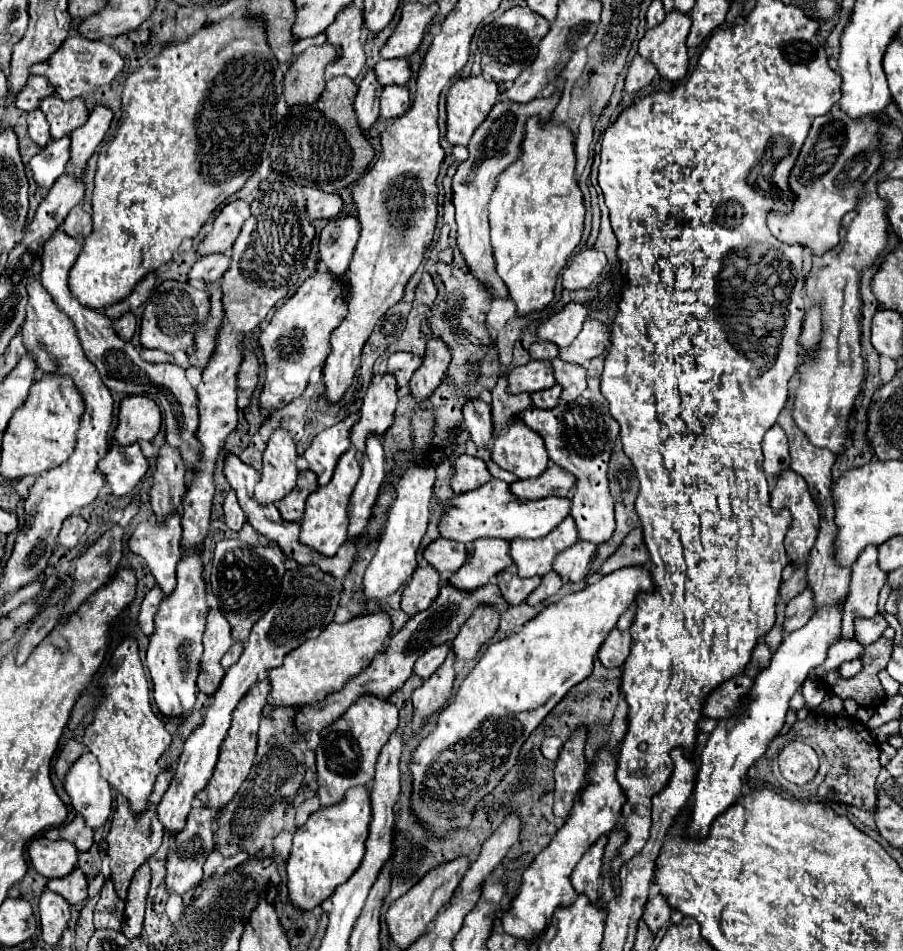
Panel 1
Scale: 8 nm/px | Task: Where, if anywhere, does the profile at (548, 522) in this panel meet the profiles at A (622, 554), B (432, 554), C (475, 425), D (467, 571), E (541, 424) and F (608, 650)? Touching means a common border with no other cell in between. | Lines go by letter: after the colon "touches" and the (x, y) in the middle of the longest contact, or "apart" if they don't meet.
A: apart
B: touches (454, 540)
C: apart
D: touches (489, 537)
E: touches (570, 505)
F: apart

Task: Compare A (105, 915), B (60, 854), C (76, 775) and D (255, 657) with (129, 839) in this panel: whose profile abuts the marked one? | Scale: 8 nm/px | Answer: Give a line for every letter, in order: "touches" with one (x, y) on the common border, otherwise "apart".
A: touches (115, 889)
B: apart
C: touches (111, 813)
D: touches (159, 819)

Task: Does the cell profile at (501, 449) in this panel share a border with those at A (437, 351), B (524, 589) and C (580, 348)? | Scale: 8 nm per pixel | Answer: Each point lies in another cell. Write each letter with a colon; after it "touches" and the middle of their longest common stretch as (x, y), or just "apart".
A: apart
B: apart
C: apart

